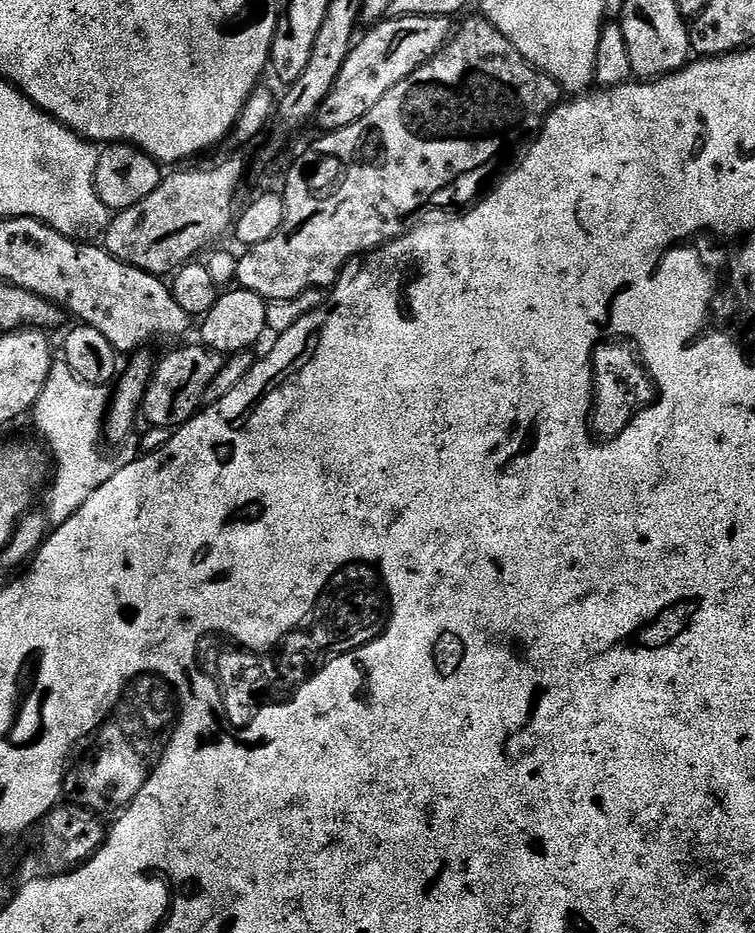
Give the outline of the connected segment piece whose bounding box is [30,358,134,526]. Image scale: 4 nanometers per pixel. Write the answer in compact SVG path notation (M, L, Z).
M62 358L53 363L46 378L46 386L36 399L36 407L30 413L31 419L36 419L37 430L48 439L47 447L54 461L54 475L47 489L49 492L46 519L49 525L61 524L78 514L78 510L82 510L82 502L86 502L86 498L90 498L90 494L94 494L98 486L110 482L116 471L134 458L134 452L124 448L120 452L120 461L116 461L114 457L107 456L100 445L104 436L109 399L110 392L105 385L79 380L72 375L70 366Z

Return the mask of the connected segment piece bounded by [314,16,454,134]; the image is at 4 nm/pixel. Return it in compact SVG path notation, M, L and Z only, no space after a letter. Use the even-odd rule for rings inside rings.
M398 16L385 18L375 26L369 27L367 31L365 36L363 33L353 44L352 52L346 58L346 66L342 66L342 74L338 74L326 102L322 102L320 111L316 113L314 120L316 124L320 123L321 133L337 132L346 126L354 126L358 118L366 118L366 114L370 114L370 110L374 110L374 106L378 106L378 102L382 102L383 96L394 90L398 82L410 78L414 70L430 62L430 58L434 58L443 50L453 35L454 24L447 16Z

